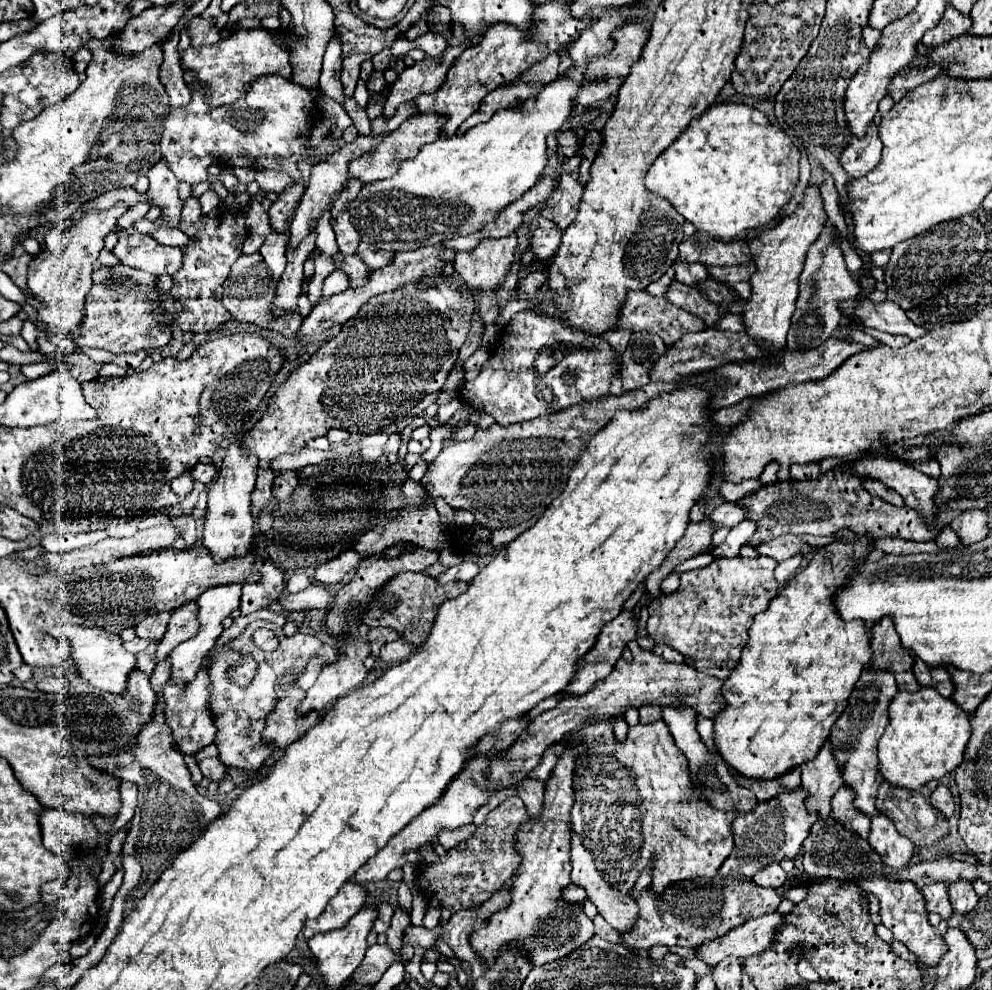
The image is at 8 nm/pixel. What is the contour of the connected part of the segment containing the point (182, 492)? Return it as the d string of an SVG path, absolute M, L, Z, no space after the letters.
M188 470L186 474L182 474L182 476L178 476L176 480L172 480L172 490L174 490L180 498L184 498L186 494L192 492L192 484L194 484L194 480L192 480L192 474L190 474L190 470Z

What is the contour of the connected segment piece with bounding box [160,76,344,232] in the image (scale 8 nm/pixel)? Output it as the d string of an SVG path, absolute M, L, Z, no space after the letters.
M282 76L258 78L256 82L250 84L250 88L242 98L238 98L230 106L220 108L206 106L206 94L198 86L194 86L190 104L178 110L172 108L166 116L160 140L162 158L176 174L176 178L188 184L204 182L208 178L206 168L210 164L286 172L290 178L296 180L296 184L284 190L268 210L270 224L280 232L286 232L286 220L300 202L304 192L302 176L296 162L308 156L318 156L320 160L324 160L334 150L338 150L338 146L344 146L342 138L332 140L326 136L318 148L308 148L308 136L312 124L308 124L310 104L306 106L304 100L306 100L304 88L292 86L292 82L288 82L288 78Z

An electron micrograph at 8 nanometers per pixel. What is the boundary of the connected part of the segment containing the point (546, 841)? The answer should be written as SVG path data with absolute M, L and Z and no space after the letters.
M566 746L566 750L562 752L562 756L558 758L550 780L546 782L546 790L544 790L544 812L540 816L530 816L530 822L524 822L514 836L514 850L520 854L520 864L514 872L514 876L508 882L510 888L510 904L498 912L494 912L490 916L490 920L476 928L470 934L470 946L474 950L474 954L478 954L478 958L482 958L482 968L488 970L494 966L500 950L504 946L508 948L518 948L520 952L524 952L524 956L532 962L532 966L544 966L548 962L560 960L564 956L568 956L570 952L574 952L576 948L580 948L584 942L588 942L594 936L594 924L592 920L584 914L580 904L572 904L566 902L562 898L562 890L568 888L572 884L570 880L570 838L572 838L572 828L570 828L570 810L574 806L574 790L572 790L572 778L574 778L574 762L576 758L586 750L586 746Z

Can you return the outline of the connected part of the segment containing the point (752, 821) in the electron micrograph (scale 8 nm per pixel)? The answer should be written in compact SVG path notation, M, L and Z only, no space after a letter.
M802 788L794 790L794 794L780 794L780 798L760 802L758 808L754 808L754 812L734 818L732 822L734 848L726 862L720 866L718 876L752 880L754 874L766 868L768 864L782 862L784 858L794 860L800 852L802 842L808 838L814 822L816 818L806 818L806 806L802 806Z

